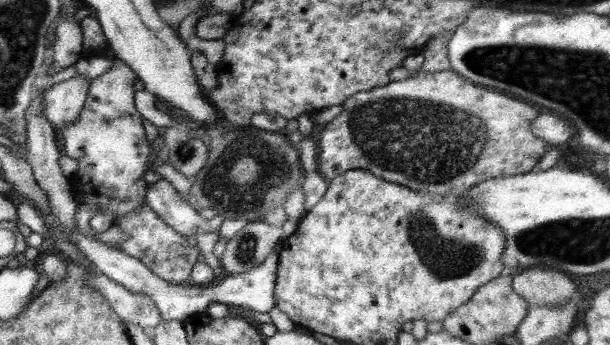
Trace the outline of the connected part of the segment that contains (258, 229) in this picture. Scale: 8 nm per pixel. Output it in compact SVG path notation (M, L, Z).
M250 221L234 234L222 254L221 268L232 275L248 272L260 266L274 251L274 245L283 240L283 228L264 221Z

